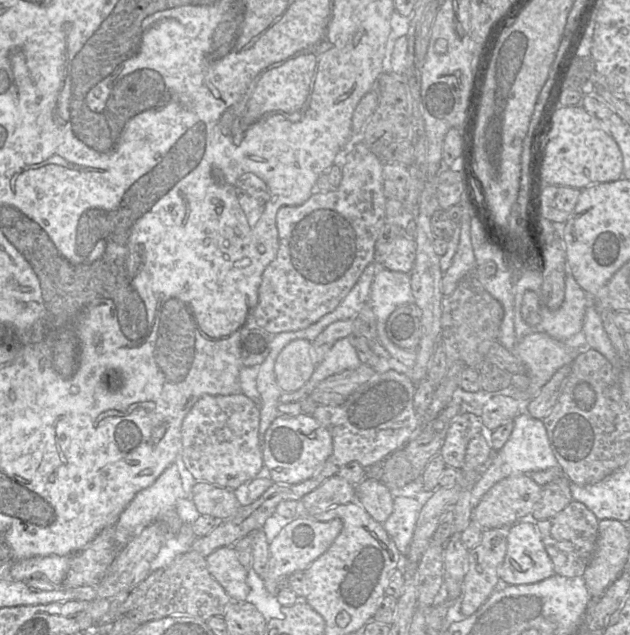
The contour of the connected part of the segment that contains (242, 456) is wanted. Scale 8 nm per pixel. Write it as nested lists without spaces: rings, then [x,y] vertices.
[[[243,393],[205,394],[183,419],[179,456],[197,481],[235,490],[255,479],[263,469],[259,424],[258,405]]]

